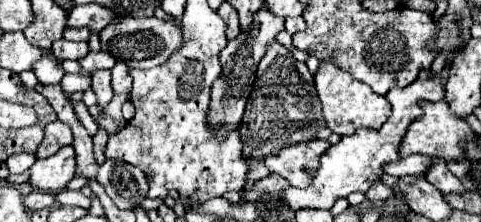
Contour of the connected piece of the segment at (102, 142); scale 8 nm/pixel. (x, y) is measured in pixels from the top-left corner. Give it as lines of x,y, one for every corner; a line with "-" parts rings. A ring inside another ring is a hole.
100,128
98,134
94,136
94,158
96,158
96,164
102,164
106,160
106,156
104,156
106,142
108,142
108,134

